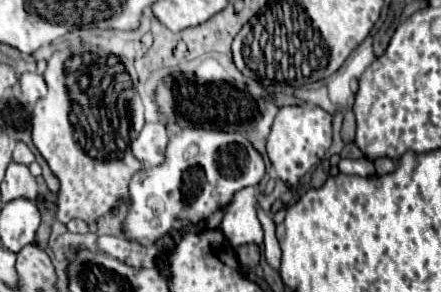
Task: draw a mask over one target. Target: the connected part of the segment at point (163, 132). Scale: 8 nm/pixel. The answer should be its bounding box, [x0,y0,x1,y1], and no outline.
[131,123,167,165]

